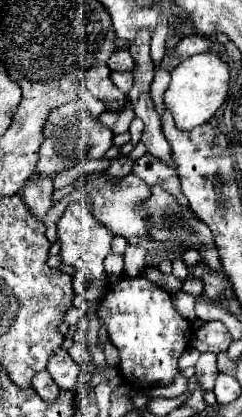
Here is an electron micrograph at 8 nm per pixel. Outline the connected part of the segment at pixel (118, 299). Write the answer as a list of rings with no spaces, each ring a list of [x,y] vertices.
[[[124,277],[116,281],[100,301],[96,315],[108,331],[112,345],[120,353],[124,377],[146,377],[152,385],[170,385],[178,373],[178,359],[192,337],[186,321],[172,305],[172,297],[146,277]]]

